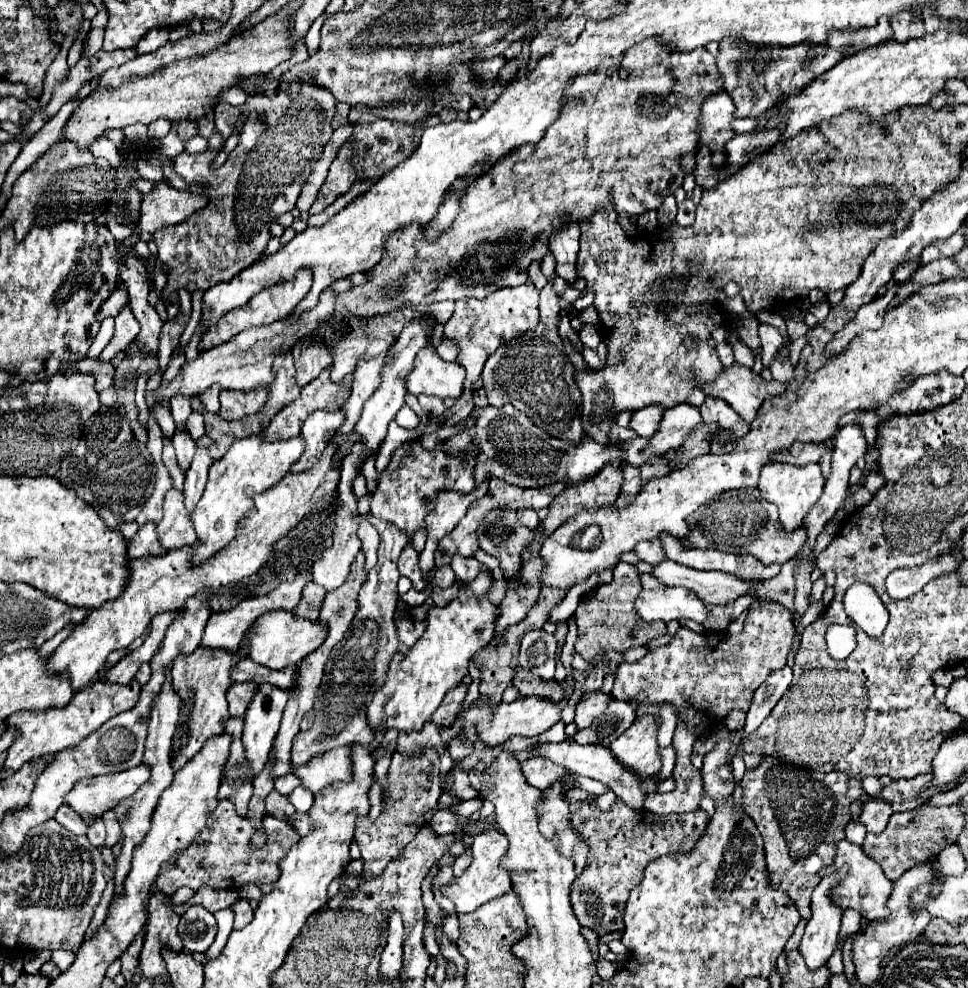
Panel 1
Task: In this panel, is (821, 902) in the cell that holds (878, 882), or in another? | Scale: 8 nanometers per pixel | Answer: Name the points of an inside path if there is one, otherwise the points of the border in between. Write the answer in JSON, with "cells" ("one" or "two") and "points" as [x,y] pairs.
{"cells":"two","points":[[822,877],[840,870],[844,865],[848,865],[845,879],[832,893],[832,899],[844,909]]}

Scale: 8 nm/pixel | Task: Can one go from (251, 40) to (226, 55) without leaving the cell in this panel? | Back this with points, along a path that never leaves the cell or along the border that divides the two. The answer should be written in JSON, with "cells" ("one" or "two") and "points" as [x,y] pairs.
{"cells":"one","points":[[233,59]]}

